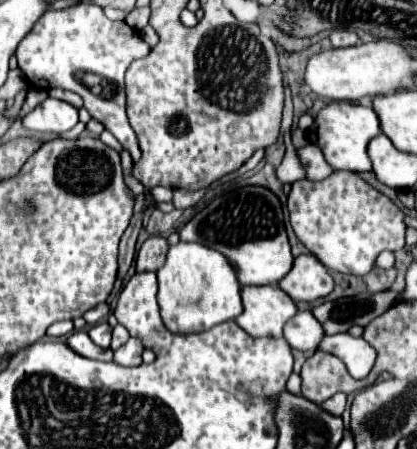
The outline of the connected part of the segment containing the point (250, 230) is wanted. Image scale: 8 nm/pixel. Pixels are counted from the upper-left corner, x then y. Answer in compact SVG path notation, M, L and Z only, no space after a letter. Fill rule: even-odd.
M243 186L211 200L179 234L185 242L199 242L231 258L231 266L235 266L241 286L277 284L293 266L281 202L265 186Z

